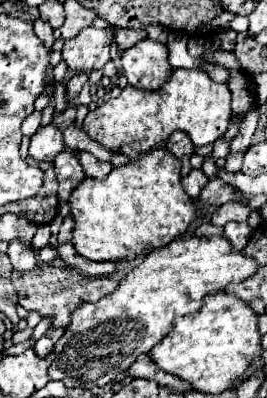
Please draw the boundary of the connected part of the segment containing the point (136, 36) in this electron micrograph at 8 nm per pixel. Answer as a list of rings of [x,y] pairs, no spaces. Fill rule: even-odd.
[[[118,28],[118,32],[116,32],[118,48],[132,48],[134,44],[138,44],[144,38],[146,38],[146,30],[144,28],[138,28],[138,30],[120,30]]]

